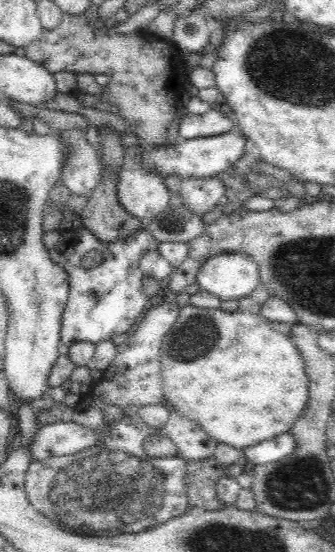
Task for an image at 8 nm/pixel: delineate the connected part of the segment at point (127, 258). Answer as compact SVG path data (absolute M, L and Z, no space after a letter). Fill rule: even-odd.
M143 223L140 231L134 235L129 235L124 239L116 240L115 242L103 243L87 230L85 227L78 229L71 228L67 232L60 233L60 239L55 246L48 250L49 257L54 264L61 266L62 270L68 275L69 293L61 320L61 329L59 340L65 346L73 346L76 342L96 342L109 341L115 335L126 333L128 334L143 317L143 314L148 309L149 298L142 290L143 274L139 269L139 262L142 255L149 250L158 249L159 241L153 239L153 235L145 229L147 223ZM94 250L101 254L103 263L100 266L95 266L92 270L81 268L81 261L87 253Z

